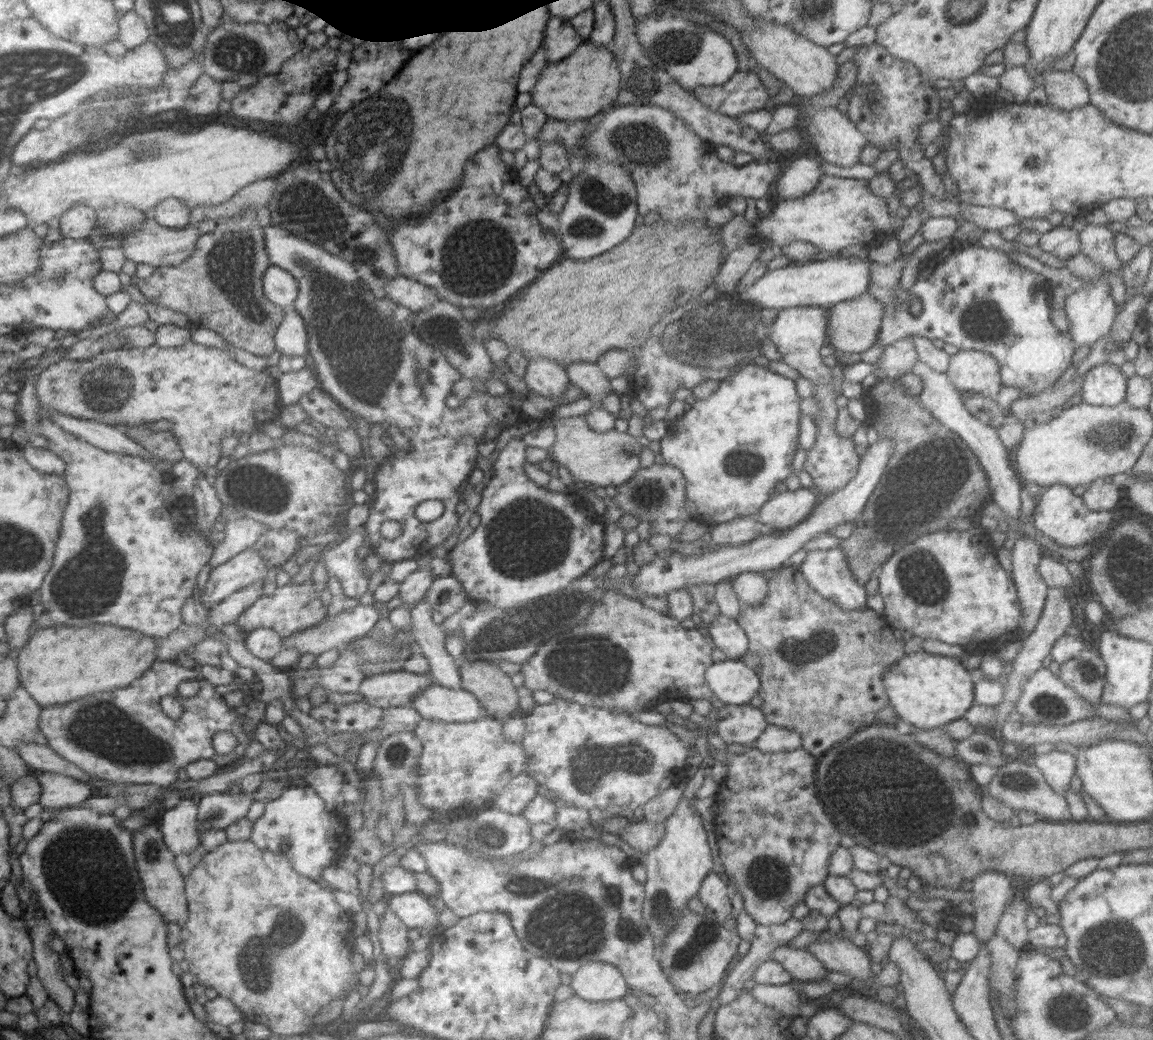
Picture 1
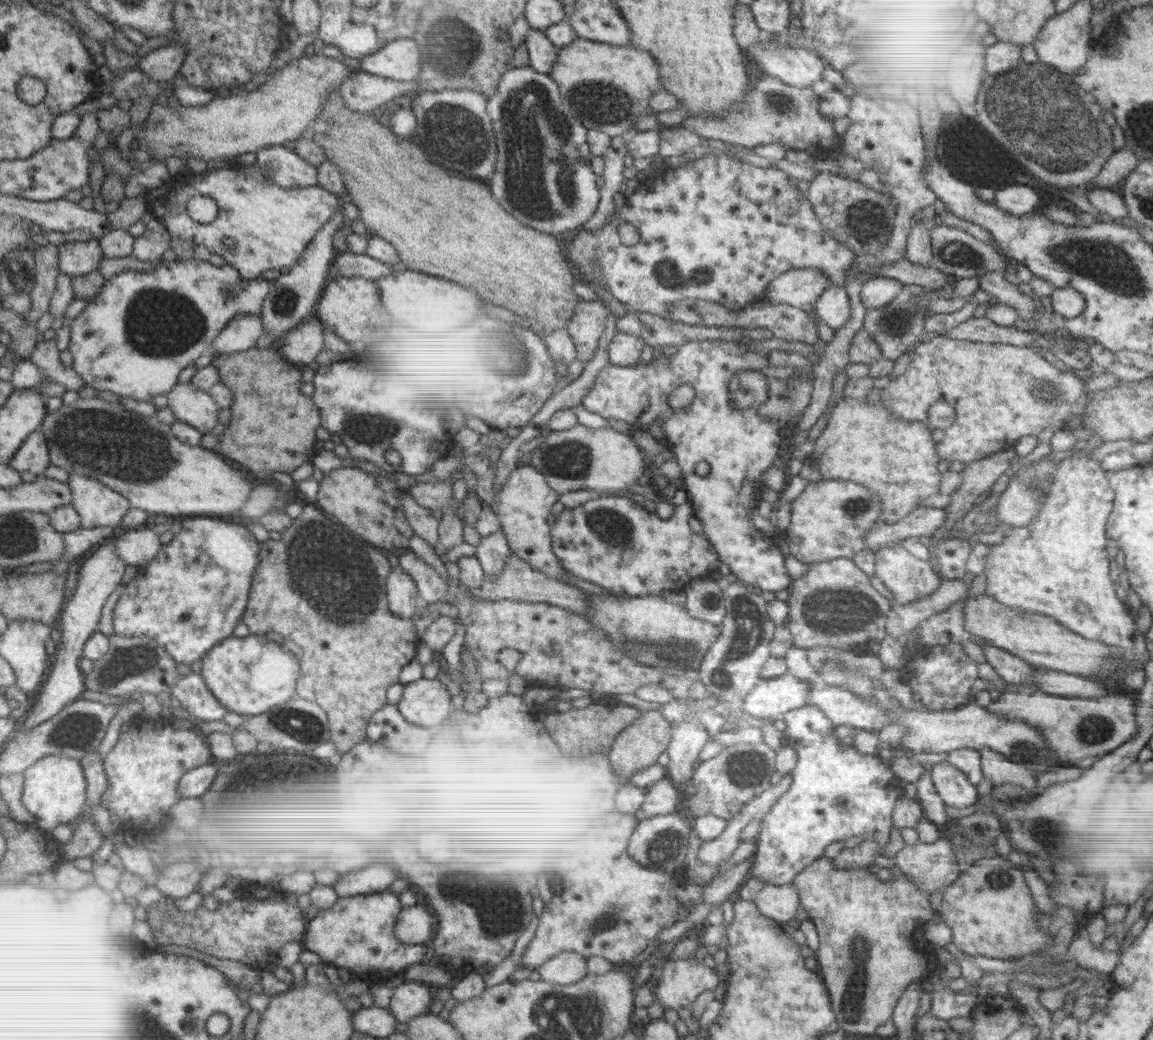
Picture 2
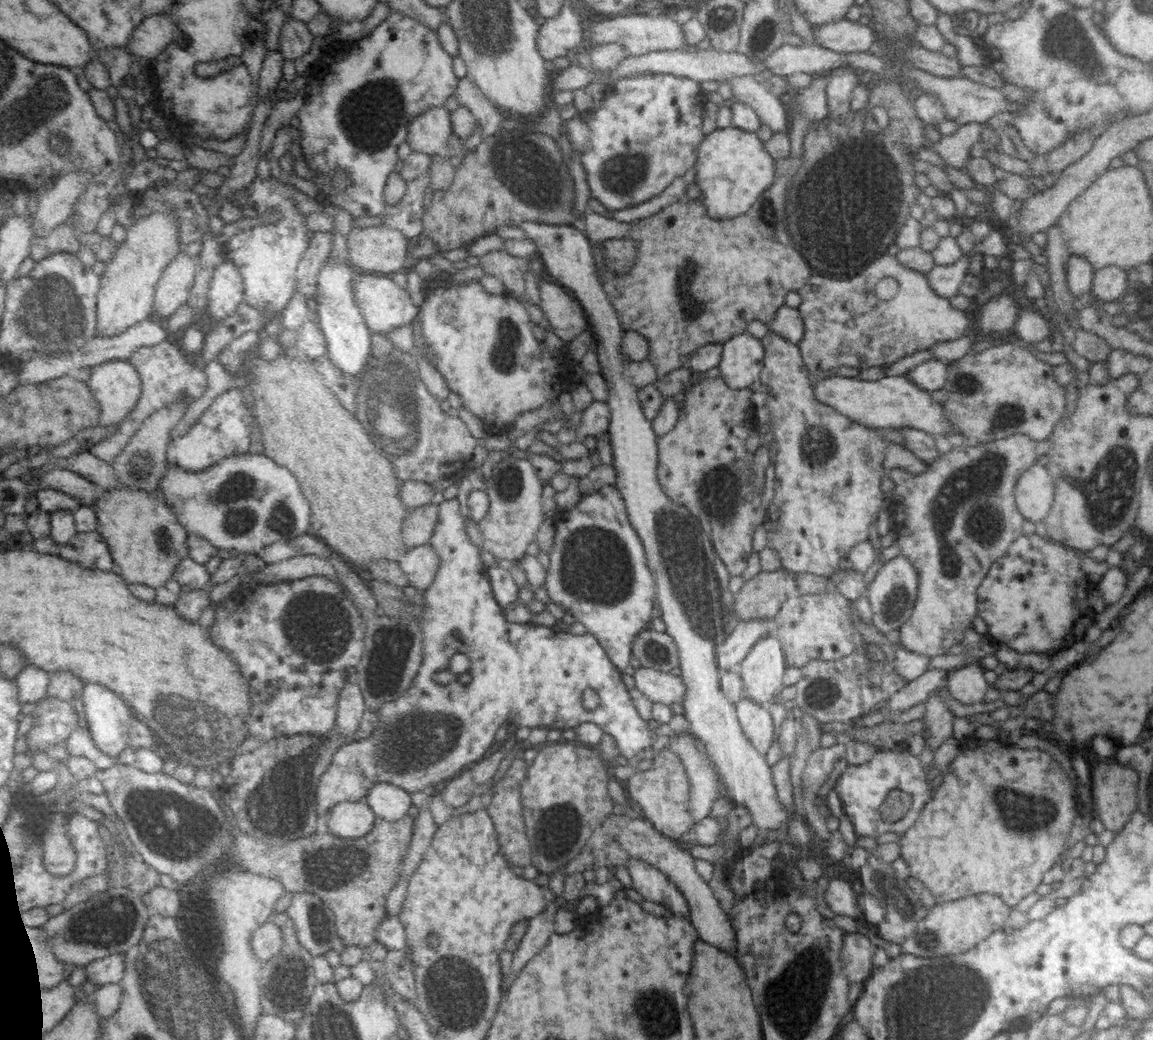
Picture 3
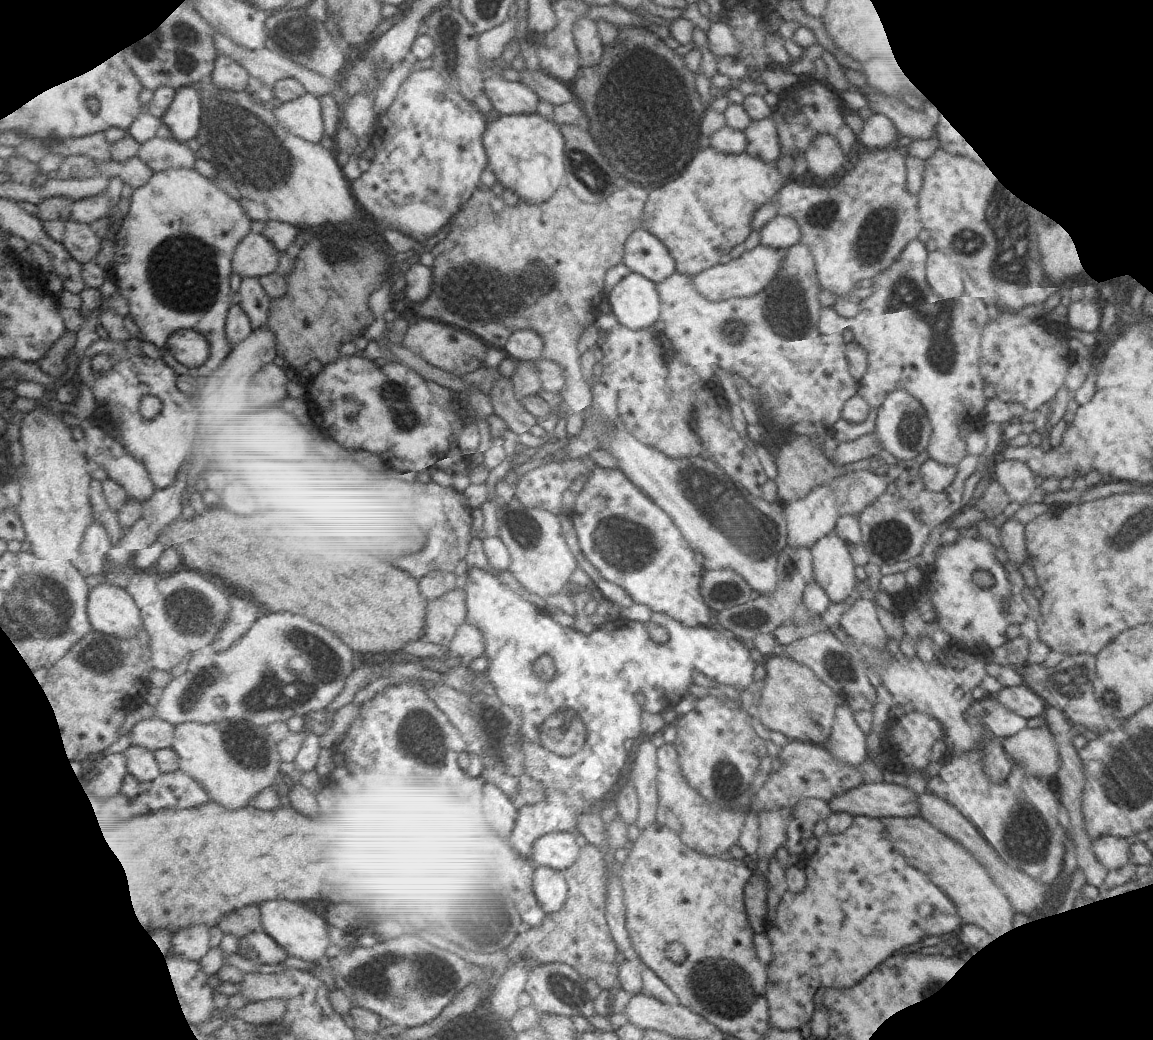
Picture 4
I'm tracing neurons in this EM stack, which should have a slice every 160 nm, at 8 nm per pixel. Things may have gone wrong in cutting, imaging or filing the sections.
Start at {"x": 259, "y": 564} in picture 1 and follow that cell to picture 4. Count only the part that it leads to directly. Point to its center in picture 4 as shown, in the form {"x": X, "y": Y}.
{"x": 877, "y": 798}

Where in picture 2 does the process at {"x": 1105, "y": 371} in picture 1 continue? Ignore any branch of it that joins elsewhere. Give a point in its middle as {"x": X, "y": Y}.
{"x": 22, "y": 414}

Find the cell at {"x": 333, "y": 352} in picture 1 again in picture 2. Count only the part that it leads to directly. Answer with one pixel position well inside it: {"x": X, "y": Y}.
{"x": 739, "y": 446}

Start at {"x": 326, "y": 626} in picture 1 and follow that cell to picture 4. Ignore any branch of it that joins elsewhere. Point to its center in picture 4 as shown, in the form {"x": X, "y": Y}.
{"x": 847, "y": 741}

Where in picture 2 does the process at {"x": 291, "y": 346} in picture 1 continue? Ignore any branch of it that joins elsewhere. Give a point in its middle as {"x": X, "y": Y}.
{"x": 831, "y": 306}

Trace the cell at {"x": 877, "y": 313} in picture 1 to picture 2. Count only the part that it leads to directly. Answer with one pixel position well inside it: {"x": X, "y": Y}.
{"x": 301, "y": 345}

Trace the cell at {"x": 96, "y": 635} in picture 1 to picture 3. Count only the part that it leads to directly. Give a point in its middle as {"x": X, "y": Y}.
{"x": 728, "y": 1029}

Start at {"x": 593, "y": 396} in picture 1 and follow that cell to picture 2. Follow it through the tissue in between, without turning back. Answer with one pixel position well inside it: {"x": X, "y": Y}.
{"x": 588, "y": 320}

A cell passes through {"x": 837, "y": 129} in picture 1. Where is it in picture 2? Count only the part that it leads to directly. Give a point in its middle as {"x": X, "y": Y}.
{"x": 364, "y": 93}

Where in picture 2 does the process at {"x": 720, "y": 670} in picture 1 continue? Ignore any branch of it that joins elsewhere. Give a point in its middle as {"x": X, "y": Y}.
{"x": 425, "y": 702}

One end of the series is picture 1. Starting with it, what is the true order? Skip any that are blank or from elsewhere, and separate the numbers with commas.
1, 3, 4, 2

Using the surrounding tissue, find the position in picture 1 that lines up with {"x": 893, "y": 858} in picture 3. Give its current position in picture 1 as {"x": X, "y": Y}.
{"x": 232, "y": 830}

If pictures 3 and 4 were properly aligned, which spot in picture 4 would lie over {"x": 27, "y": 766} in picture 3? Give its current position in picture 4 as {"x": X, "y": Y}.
{"x": 236, "y": 1004}

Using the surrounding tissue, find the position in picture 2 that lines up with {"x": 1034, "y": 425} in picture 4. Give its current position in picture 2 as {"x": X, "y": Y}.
{"x": 726, "y": 948}

